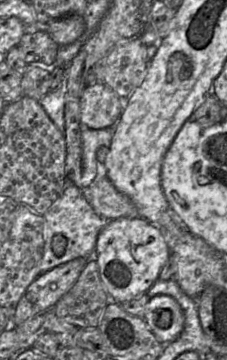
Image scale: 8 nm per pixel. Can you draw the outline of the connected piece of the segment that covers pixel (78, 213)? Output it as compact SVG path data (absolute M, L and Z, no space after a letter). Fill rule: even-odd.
M74 184L65 186L60 197L43 214L43 255L40 262L40 272L47 272L57 266L70 262L76 258L91 258L94 255L98 235L106 225L106 219L99 216L86 200L82 189ZM61 234L67 240L67 246L62 256L57 256L52 250L52 239Z

